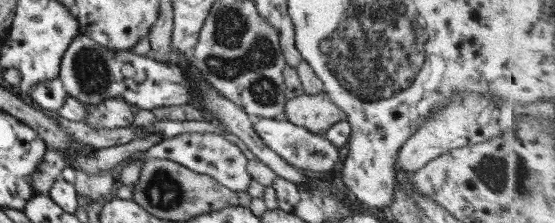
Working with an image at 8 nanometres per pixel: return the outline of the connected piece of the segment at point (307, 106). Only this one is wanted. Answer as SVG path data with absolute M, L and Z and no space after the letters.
M325 93L301 95L287 101L287 121L308 129L314 135L323 135L331 125L346 120L345 113L338 109Z

